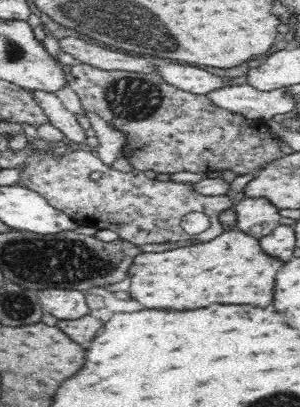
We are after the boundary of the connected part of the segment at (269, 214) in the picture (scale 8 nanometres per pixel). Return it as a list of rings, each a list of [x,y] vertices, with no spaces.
[[[243,199],[233,207],[237,230],[261,239],[279,227],[282,212],[265,199]]]

